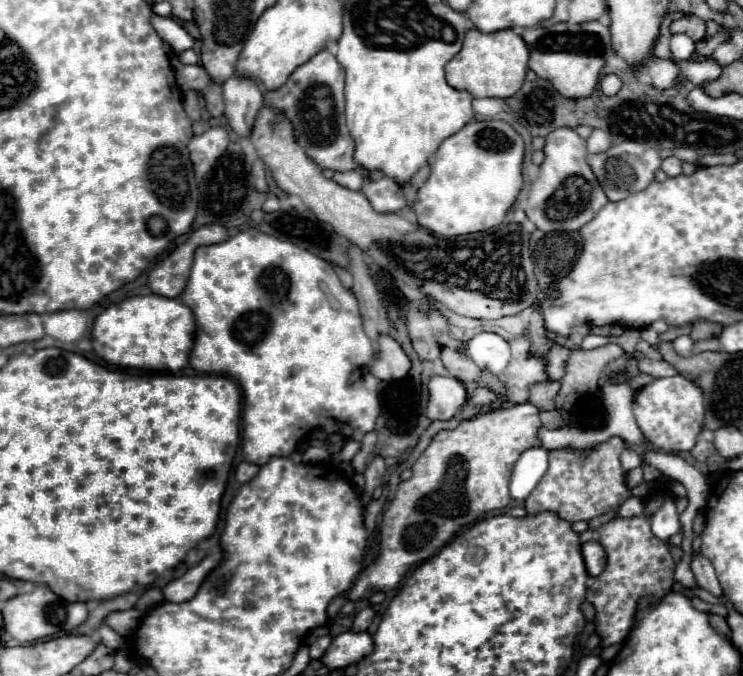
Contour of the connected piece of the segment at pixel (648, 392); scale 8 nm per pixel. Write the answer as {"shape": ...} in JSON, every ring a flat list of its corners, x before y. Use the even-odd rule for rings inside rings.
{"shape":[[674,375,668,379,656,379,634,397,634,417,642,435,652,443,654,449,682,453,690,451,700,435,704,423,704,399,702,391,688,379]]}

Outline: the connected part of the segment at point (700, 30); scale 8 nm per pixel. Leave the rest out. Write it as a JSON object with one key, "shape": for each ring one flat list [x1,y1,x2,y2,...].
{"shape":[[688,13,688,15,672,21,670,33,684,33,684,35,692,37,694,41,700,41,704,37,704,33,706,33,706,25,704,25,704,21,700,17]]}

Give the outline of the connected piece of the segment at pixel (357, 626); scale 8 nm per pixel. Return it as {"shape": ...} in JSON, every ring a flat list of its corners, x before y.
{"shape":[[366,607,366,609,362,609,358,615,356,615,356,619,354,619,354,625,352,625,352,631,366,631,368,627,370,627,370,623,372,623,372,617,374,617,374,611,370,609,370,607]]}

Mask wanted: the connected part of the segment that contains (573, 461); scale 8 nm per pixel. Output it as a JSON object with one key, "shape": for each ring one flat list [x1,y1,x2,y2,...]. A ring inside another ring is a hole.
{"shape":[[610,437,608,441,592,447,590,451,570,451,570,449,556,449,550,451,550,467,540,483,534,487,530,497,526,499,524,507,528,515,538,515,544,511,556,513,568,523,574,521,590,521,602,513,608,513,622,505,630,491,624,483,624,471,618,465,618,455,626,443,620,437]]}

